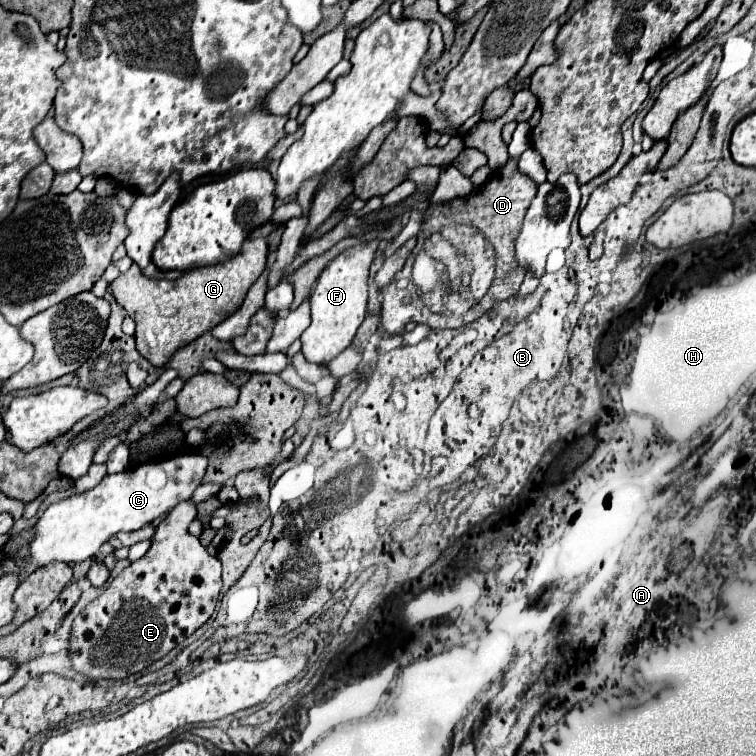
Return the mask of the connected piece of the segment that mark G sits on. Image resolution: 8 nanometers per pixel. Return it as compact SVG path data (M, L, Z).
M263 238L247 240L241 252L223 264L213 264L185 272L177 280L151 280L145 278L137 264L111 282L115 300L137 322L137 350L155 368L165 368L173 354L197 340L229 314L237 312L249 286L263 274L267 266L267 242Z

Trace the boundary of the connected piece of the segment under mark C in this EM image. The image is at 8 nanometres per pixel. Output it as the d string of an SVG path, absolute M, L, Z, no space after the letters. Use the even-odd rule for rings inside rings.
M181 454L157 464L143 464L129 472L107 474L95 488L83 492L81 496L71 496L53 504L35 524L35 536L29 542L25 566L37 570L55 560L71 564L93 558L101 544L117 532L139 530L155 518L171 512L175 504L187 500L201 484L207 462L209 460L199 454Z

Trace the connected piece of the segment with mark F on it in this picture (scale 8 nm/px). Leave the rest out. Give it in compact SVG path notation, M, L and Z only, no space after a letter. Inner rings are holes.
M367 242L355 248L349 248L335 256L327 268L319 274L313 292L311 292L311 324L301 334L301 354L307 362L329 364L335 356L339 356L353 340L357 328L365 320L367 314L367 278L369 264L373 260L373 252L377 250L377 242Z

